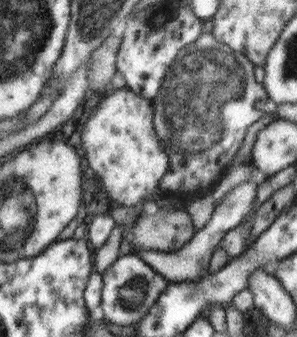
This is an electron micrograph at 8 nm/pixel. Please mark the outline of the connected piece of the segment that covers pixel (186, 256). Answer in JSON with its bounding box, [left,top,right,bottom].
[133,181,257,283]

